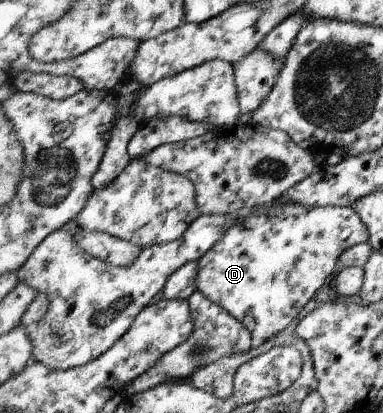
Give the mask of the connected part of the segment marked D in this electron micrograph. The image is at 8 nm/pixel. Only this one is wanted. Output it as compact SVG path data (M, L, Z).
M276 200L269 211L256 209L250 214L249 209L244 209L240 214L243 217L239 218L239 222L228 227L223 239L197 261L197 290L222 305L226 312L248 328L252 346L258 346L293 322L292 318L304 308L304 304L332 272L332 262L336 262L342 250L367 242L367 228L351 207L305 207L290 201L278 203Z

